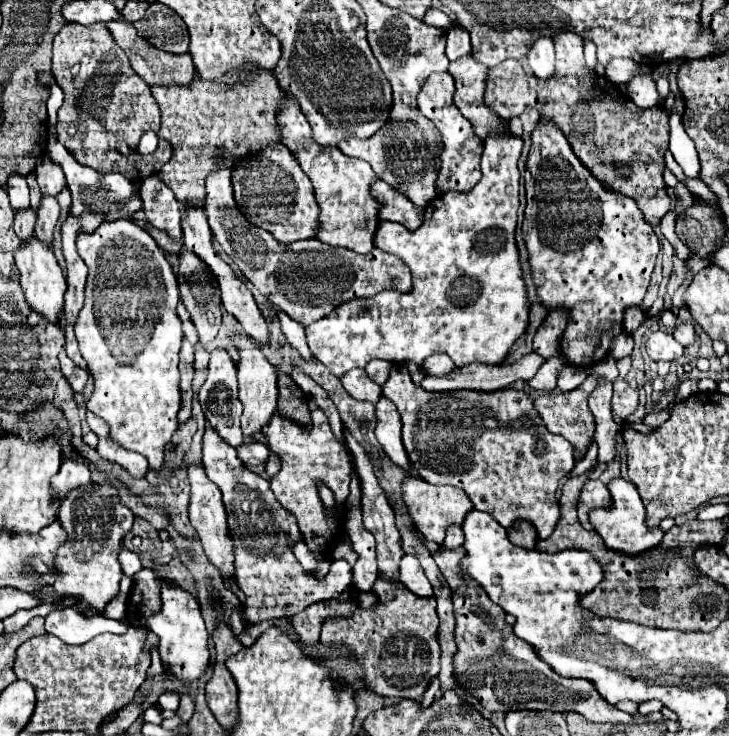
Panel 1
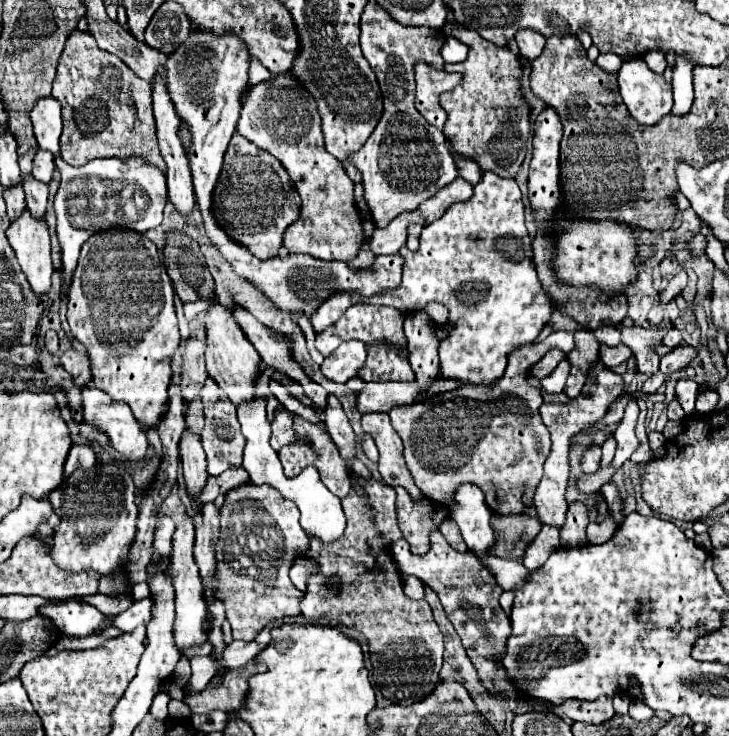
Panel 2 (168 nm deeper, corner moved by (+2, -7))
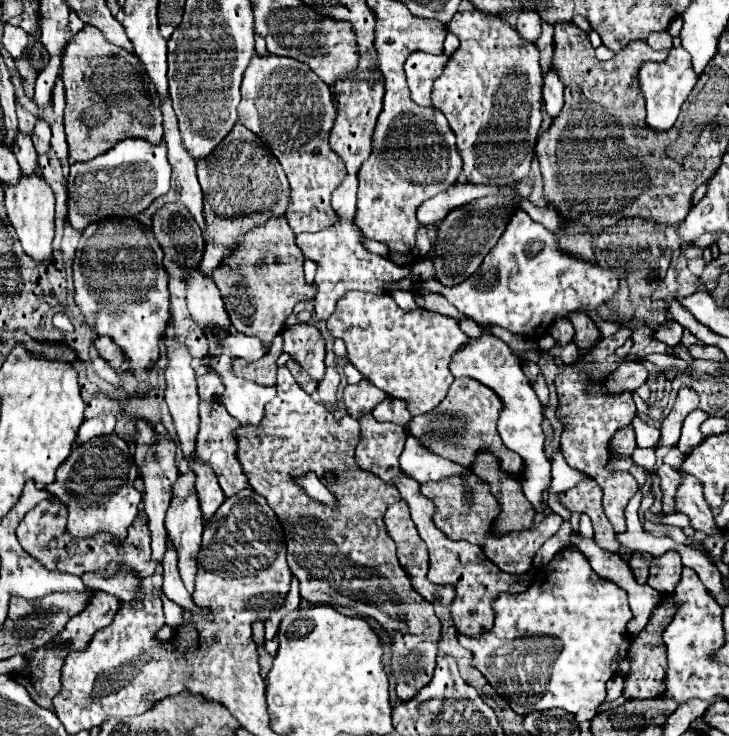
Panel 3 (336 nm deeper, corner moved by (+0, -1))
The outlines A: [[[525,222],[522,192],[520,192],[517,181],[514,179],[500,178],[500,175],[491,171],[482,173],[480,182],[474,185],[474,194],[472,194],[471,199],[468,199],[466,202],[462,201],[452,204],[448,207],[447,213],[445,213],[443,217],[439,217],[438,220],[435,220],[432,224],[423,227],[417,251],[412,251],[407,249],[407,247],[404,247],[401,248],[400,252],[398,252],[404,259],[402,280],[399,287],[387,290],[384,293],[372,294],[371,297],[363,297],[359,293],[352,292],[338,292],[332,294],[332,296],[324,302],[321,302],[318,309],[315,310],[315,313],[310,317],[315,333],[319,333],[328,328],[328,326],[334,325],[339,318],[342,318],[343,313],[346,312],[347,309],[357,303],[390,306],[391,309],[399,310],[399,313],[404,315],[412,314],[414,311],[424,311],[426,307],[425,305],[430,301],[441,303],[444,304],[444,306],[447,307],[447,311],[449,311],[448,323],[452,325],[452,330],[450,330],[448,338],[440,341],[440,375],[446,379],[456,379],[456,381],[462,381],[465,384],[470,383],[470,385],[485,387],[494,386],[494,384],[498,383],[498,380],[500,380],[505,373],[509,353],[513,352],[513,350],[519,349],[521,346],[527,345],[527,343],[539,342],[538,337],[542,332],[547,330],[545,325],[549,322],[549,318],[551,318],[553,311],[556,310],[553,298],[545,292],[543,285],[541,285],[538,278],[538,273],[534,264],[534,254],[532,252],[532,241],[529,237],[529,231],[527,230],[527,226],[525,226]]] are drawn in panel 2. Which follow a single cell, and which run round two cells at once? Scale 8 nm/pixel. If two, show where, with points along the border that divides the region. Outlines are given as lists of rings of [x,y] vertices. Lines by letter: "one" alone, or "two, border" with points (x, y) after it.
A: one

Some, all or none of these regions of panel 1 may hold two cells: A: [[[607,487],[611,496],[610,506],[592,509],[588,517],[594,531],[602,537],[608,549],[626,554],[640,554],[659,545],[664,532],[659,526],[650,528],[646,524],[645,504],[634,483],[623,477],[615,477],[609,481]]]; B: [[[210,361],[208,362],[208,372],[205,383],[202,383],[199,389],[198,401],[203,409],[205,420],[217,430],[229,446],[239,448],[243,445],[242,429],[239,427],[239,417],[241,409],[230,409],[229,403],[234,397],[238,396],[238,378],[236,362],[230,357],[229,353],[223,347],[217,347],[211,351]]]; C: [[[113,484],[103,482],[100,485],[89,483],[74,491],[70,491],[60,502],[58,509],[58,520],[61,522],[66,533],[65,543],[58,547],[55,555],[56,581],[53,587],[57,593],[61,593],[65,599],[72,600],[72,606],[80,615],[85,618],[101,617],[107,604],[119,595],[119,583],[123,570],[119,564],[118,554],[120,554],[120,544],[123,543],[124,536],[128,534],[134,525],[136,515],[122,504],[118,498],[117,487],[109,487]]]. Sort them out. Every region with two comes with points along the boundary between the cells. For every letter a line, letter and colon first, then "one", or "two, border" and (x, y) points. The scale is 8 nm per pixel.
A: one
B: one
C: one

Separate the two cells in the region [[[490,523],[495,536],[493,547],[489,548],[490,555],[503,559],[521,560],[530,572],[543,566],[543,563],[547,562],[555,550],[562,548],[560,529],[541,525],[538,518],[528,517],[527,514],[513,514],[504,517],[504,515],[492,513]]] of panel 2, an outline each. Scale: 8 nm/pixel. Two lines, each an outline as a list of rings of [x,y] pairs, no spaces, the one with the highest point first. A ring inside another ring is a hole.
[[[492,513],[491,528],[495,540],[489,548],[490,555],[503,559],[523,559],[534,538],[539,535],[542,525],[538,518],[528,517],[527,514],[513,514],[507,517]]]
[[[542,525],[539,535],[529,545],[527,553],[521,559],[530,572],[537,570],[547,562],[555,550],[562,548],[560,543],[560,529],[554,526]]]

